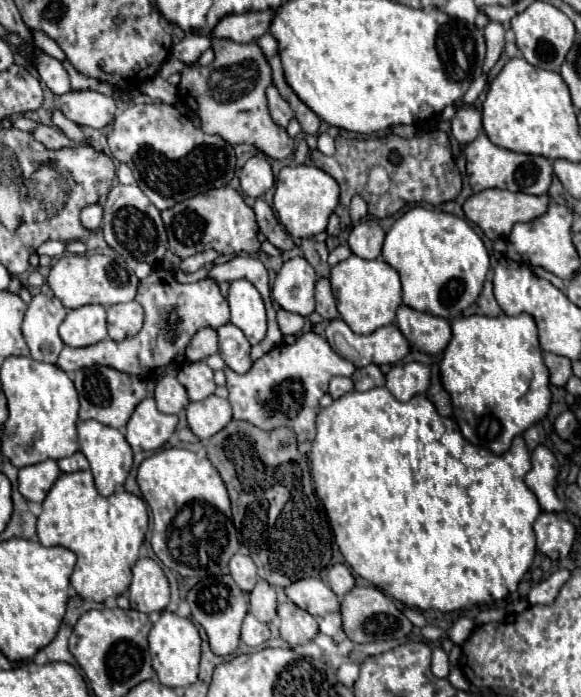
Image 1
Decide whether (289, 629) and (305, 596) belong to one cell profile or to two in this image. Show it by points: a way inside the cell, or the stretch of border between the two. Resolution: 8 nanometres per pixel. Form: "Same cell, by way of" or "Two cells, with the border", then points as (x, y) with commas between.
Two cells, with the border (284, 599), (292, 601), (300, 609), (307, 611), (314, 617), (322, 617), (326, 613), (333, 613)

